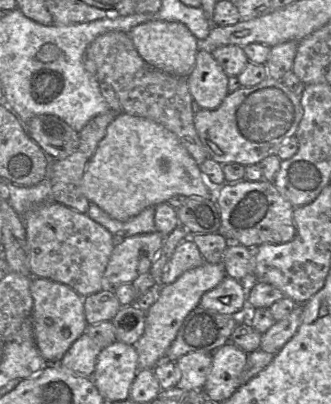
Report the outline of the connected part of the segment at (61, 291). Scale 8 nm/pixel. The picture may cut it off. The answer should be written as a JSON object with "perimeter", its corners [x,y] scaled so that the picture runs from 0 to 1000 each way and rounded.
{"perimeter":[[[94,686],[97,802],[109,856],[142,901],[175,901],[221,847],[263,812],[251,735],[199,703],[130,686]]]}

